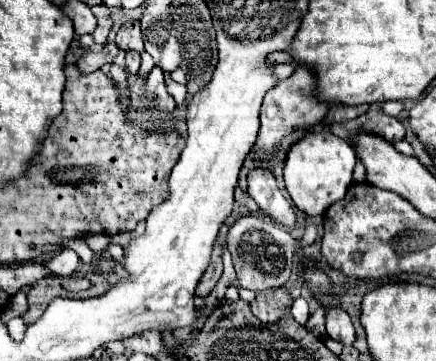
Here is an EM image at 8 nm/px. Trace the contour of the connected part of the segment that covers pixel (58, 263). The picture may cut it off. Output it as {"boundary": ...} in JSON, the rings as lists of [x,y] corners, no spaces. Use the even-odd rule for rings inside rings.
{"boundary":[[[64,249],[58,255],[54,255],[46,265],[48,265],[48,269],[52,269],[52,273],[58,273],[62,277],[70,277],[76,273],[80,263],[82,263],[80,257],[72,249]]]}

